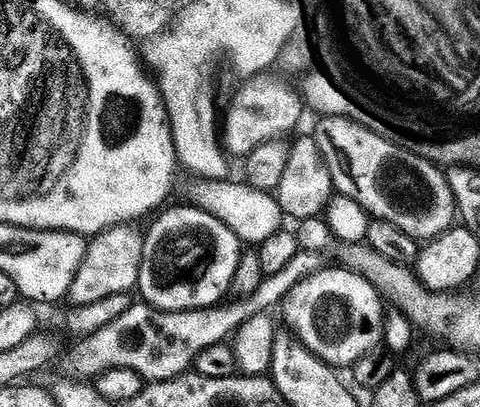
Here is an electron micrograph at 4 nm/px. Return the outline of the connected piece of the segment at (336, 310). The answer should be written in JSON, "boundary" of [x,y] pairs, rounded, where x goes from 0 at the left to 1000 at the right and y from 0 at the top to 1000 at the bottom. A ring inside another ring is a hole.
{"boundary":[[[669,658],[631,686],[590,737],[588,759],[592,757],[592,781],[600,789],[602,806],[625,828],[619,830],[623,848],[644,860],[658,880],[667,880],[681,899],[731,904],[746,885],[754,885],[754,875],[773,870],[798,843],[804,752],[788,715],[754,678],[723,658],[698,661]]]}

